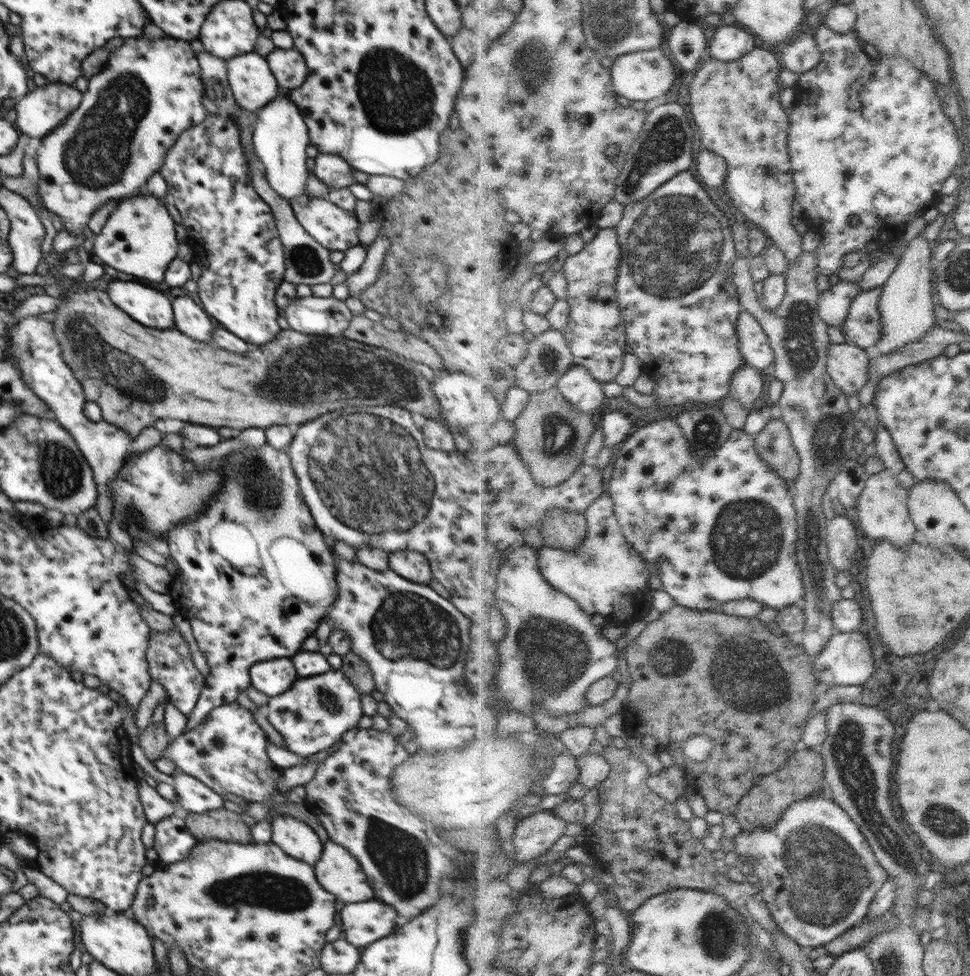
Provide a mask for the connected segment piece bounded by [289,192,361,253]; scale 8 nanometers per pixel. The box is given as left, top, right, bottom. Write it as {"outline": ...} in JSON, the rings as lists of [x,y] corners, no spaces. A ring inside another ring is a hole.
{"outline":[[[304,192],[302,196],[298,196],[298,198],[294,198],[294,200],[289,202],[293,208],[294,216],[304,227],[304,230],[329,251],[342,250],[345,253],[348,248],[361,244],[357,232],[360,222],[356,216],[346,212],[346,210],[342,210],[342,208],[338,208],[330,200],[324,197],[315,197],[308,194],[308,192]]]}

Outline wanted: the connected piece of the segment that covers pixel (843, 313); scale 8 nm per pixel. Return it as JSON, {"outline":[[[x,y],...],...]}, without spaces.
{"outline":[[[841,280],[838,285],[831,286],[824,294],[820,314],[828,325],[838,326],[845,330],[853,303],[861,294],[861,282],[849,283]]]}

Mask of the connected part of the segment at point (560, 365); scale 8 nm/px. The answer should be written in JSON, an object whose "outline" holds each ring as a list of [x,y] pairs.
{"outline":[[[551,329],[530,341],[528,357],[517,367],[518,384],[532,394],[550,390],[575,362],[565,332]]]}

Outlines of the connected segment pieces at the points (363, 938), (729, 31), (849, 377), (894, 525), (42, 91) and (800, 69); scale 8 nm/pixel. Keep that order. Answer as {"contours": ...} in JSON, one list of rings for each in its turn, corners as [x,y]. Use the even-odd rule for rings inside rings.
{"contours":[[[[376,898],[361,903],[345,903],[339,914],[342,928],[344,928],[342,938],[357,947],[368,946],[368,944],[372,944],[372,942],[379,941],[380,938],[388,936],[400,923],[398,912],[392,906]]],[[[722,26],[712,41],[710,55],[720,60],[740,60],[756,49],[756,38],[738,26]]],[[[852,343],[830,345],[829,371],[848,397],[861,395],[870,382],[871,356],[867,349]]],[[[892,469],[871,475],[860,498],[859,525],[872,539],[890,539],[899,548],[906,548],[920,539],[919,530],[911,513],[911,492]]],[[[48,82],[44,86],[38,86],[34,90],[27,92],[16,101],[12,120],[18,125],[23,134],[27,134],[37,142],[50,134],[56,126],[62,124],[65,118],[70,116],[73,110],[79,107],[82,95],[83,93],[76,89],[76,86]]],[[[800,32],[792,38],[792,42],[788,43],[786,48],[782,48],[780,56],[783,66],[803,75],[822,62],[823,52],[819,48],[816,35]]]]}

